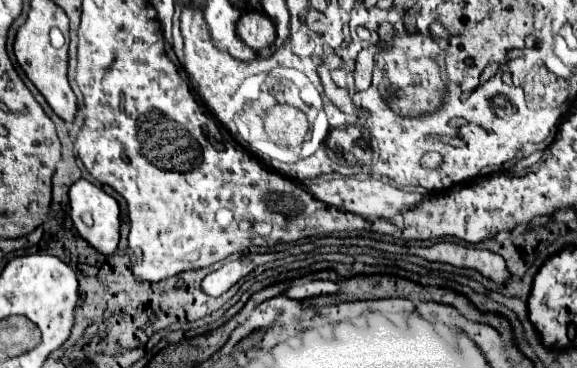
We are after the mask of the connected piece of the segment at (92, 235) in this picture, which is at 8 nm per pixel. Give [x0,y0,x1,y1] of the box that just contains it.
[70,178,120,254]

